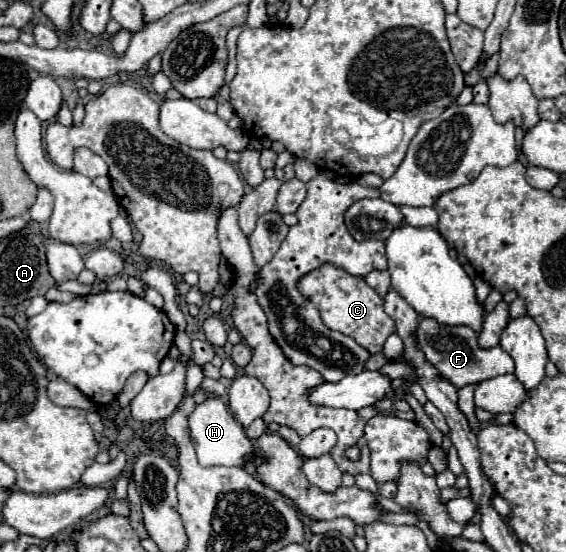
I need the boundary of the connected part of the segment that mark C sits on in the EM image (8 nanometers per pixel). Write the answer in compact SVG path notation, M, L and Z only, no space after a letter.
M320 265L300 279L298 289L318 307L326 327L356 339L356 343L368 349L368 353L380 353L386 337L396 331L396 325L384 311L382 297L368 287L362 277L352 277L334 265Z

